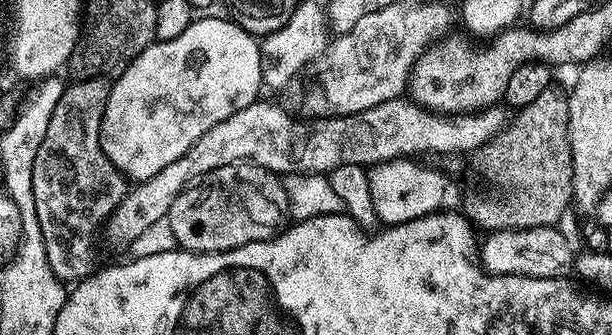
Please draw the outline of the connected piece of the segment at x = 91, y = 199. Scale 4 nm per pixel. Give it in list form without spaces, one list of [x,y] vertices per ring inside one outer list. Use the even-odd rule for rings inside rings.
[[[104,77],[76,79],[72,83],[69,82],[64,88],[58,105],[54,105],[54,109],[50,113],[50,125],[46,125],[46,137],[42,137],[42,145],[38,145],[38,157],[34,157],[34,209],[38,213],[38,225],[42,229],[42,237],[46,245],[46,261],[50,261],[50,269],[54,269],[54,273],[58,278],[68,285],[75,284],[77,281],[85,279],[87,275],[92,274],[94,270],[94,264],[92,264],[92,238],[95,237],[96,230],[99,227],[101,230],[102,224],[110,218],[112,211],[122,202],[124,195],[130,190],[129,180],[106,158],[103,149],[99,145],[100,122],[102,121],[103,111],[106,109],[109,86],[109,80]]]

